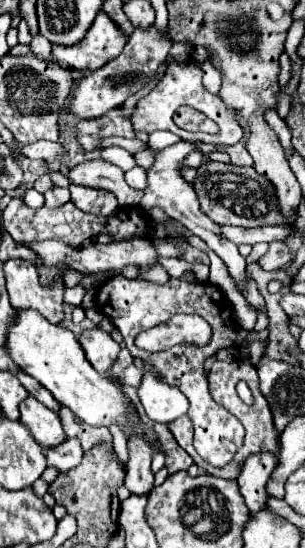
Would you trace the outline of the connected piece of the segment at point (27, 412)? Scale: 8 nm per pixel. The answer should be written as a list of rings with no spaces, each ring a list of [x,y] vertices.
[[[31,396],[21,402],[21,422],[29,428],[33,440],[43,448],[51,450],[65,442],[65,432],[61,428],[59,416],[45,408],[41,402],[33,400]]]

